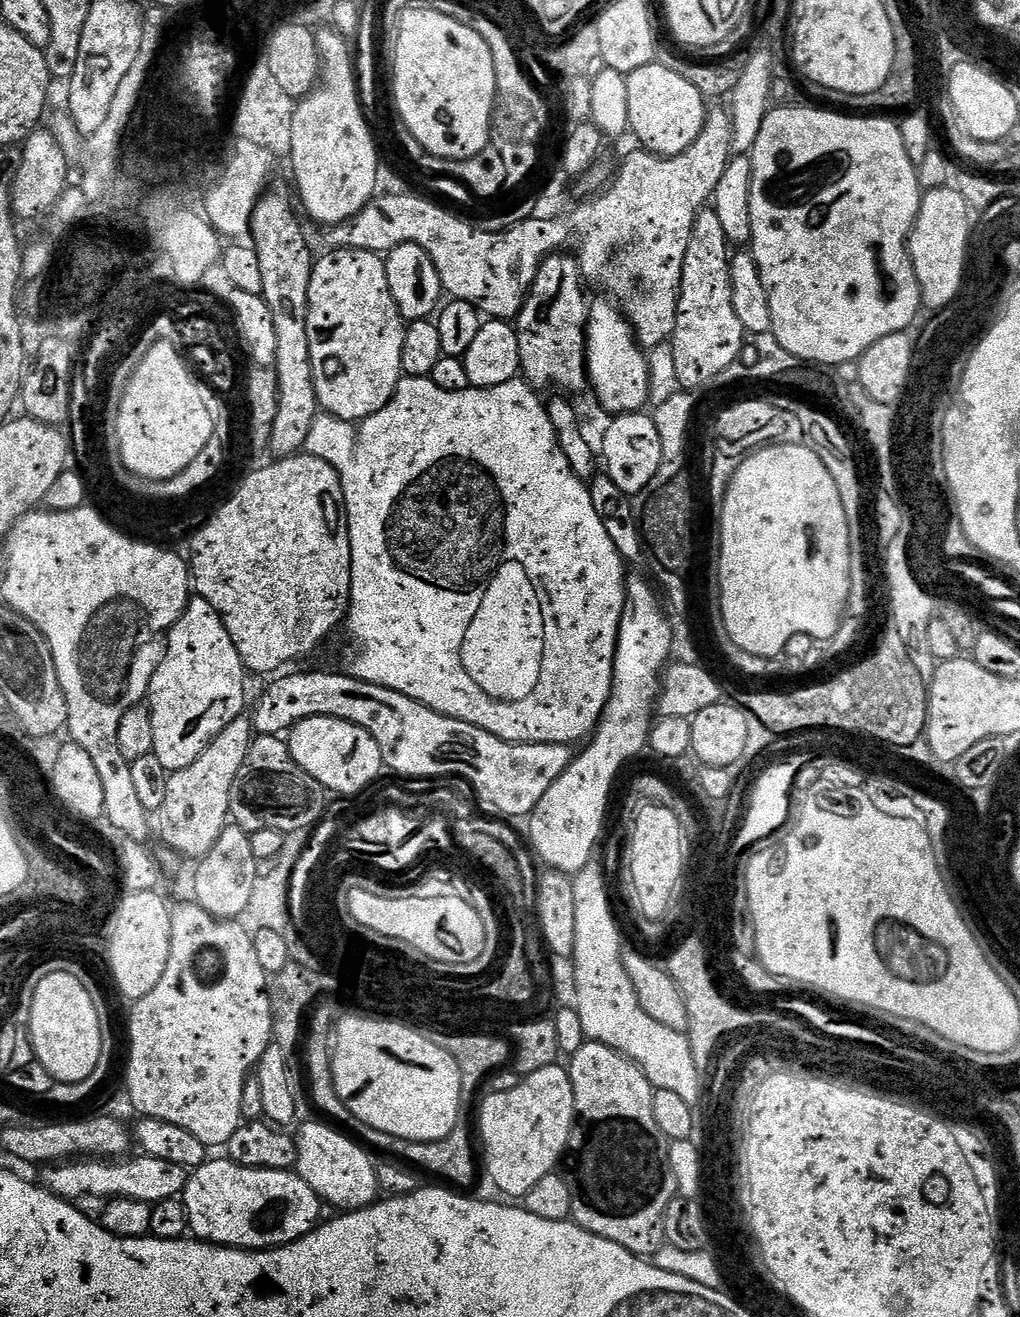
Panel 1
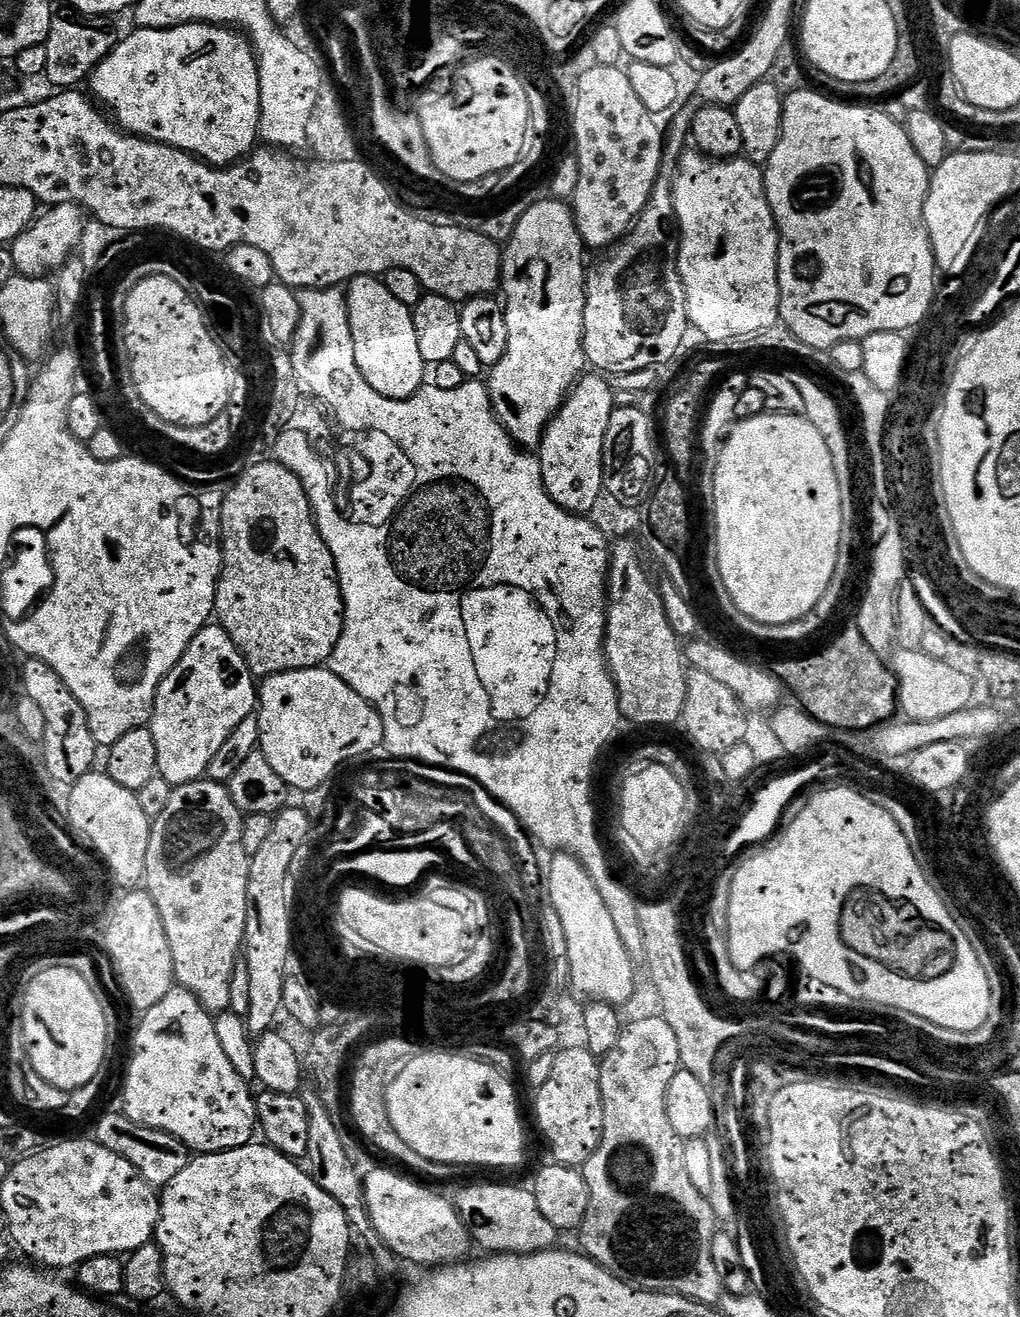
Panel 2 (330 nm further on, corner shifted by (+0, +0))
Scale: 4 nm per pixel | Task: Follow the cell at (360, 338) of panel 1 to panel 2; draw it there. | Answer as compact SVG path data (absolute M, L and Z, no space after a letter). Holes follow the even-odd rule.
M378 276L353 278L347 285L346 299L348 325L354 338L354 362L358 362L362 378L366 378L368 385L386 398L410 399L426 383L426 365L418 350L412 309L402 306Z

